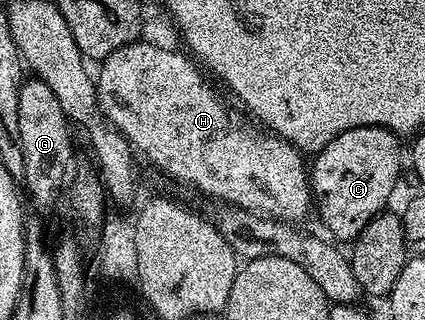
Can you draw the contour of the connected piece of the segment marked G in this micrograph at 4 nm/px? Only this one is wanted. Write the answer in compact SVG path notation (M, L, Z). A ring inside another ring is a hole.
M35 76L29 79L29 82L28 79L21 81L18 96L18 132L22 140L24 161L22 184L30 202L32 197L32 202L38 209L48 210L55 204L56 197L60 194L60 185L68 174L68 165L72 162L73 127L58 96L50 92L50 84Z

